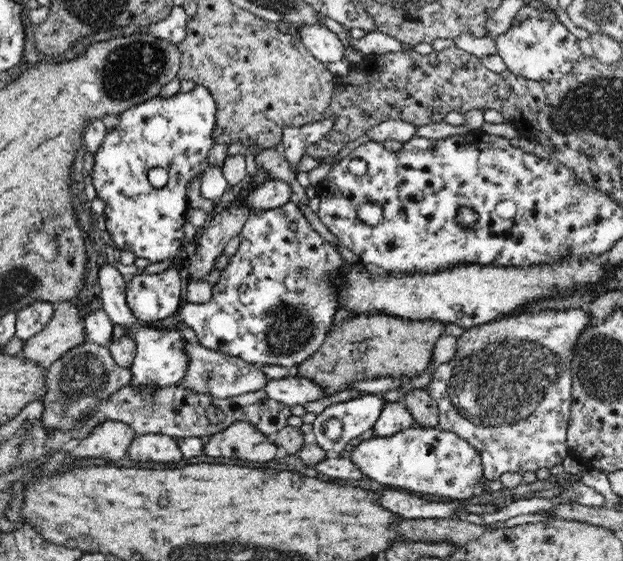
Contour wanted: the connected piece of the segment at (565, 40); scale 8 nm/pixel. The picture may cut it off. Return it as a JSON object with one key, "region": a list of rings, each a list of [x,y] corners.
{"region":[[[526,17],[515,19],[512,25],[495,40],[496,53],[504,60],[506,69],[513,74],[534,81],[561,80],[570,73],[574,64],[584,56],[580,39],[562,22],[549,17]]]}

